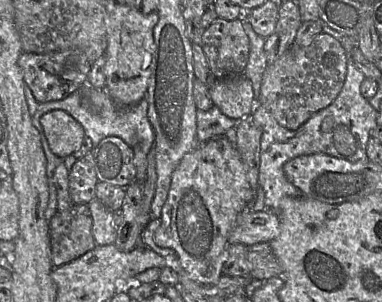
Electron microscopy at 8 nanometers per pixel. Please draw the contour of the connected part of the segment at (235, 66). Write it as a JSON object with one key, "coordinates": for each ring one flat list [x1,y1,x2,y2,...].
{"coordinates":[[217,17,203,30,201,47,217,79,244,73,250,41,239,18,228,21]]}

